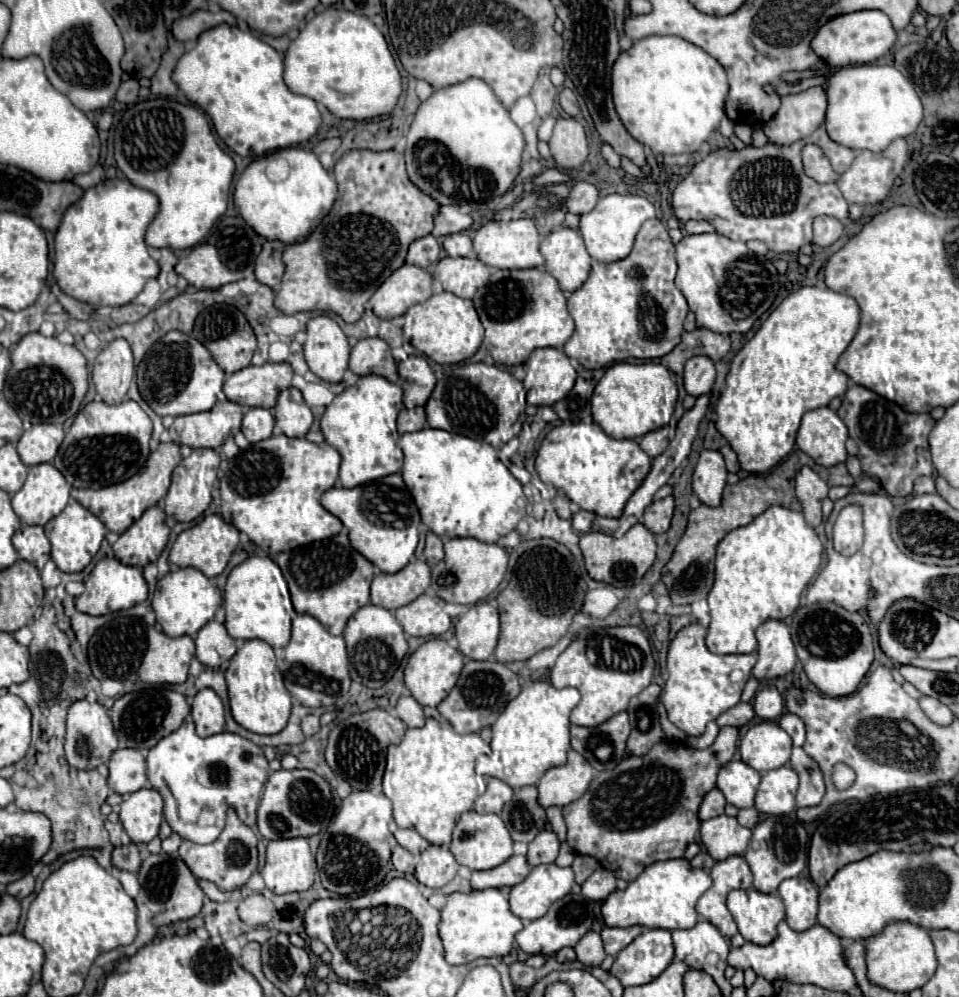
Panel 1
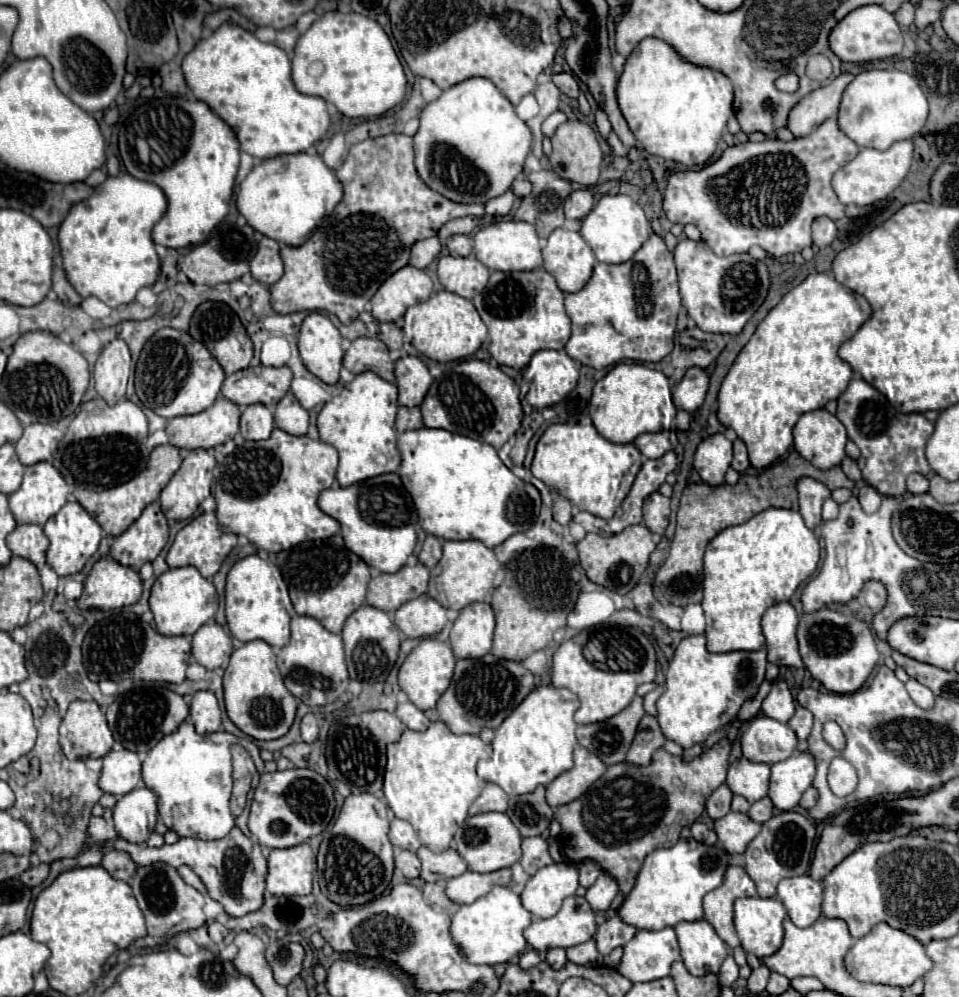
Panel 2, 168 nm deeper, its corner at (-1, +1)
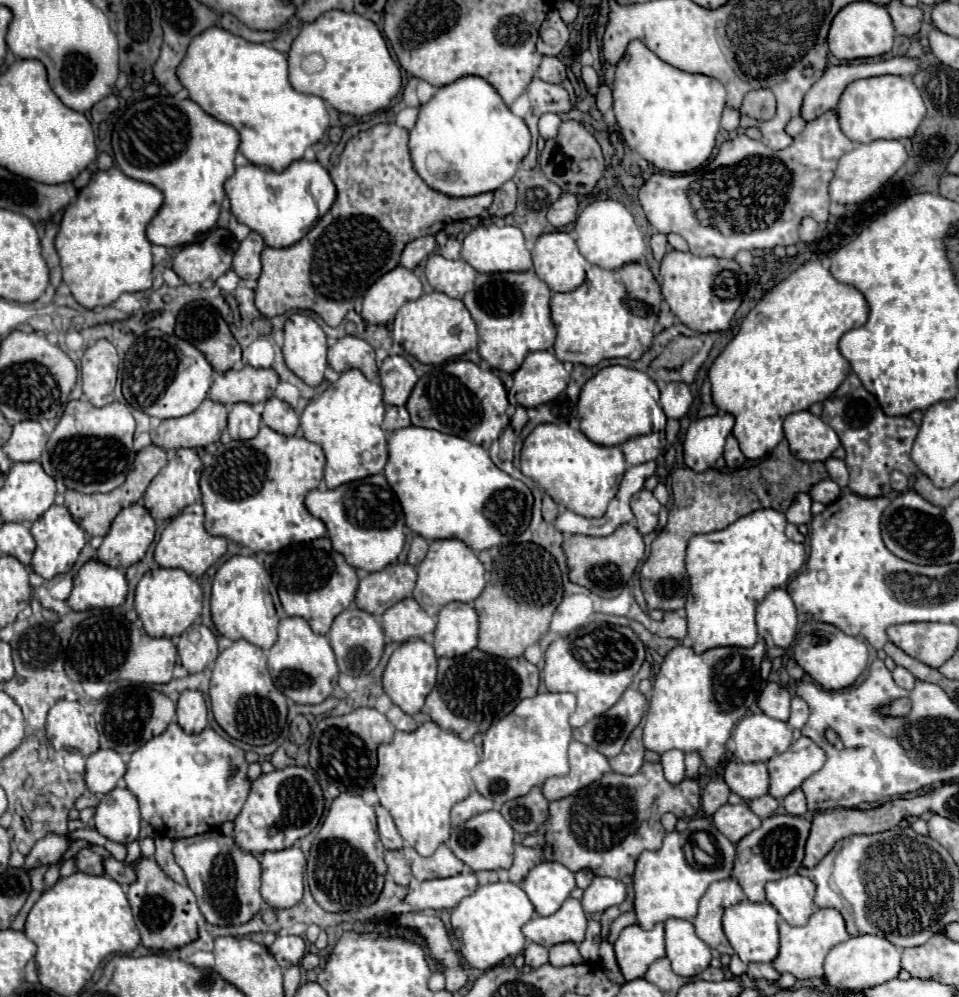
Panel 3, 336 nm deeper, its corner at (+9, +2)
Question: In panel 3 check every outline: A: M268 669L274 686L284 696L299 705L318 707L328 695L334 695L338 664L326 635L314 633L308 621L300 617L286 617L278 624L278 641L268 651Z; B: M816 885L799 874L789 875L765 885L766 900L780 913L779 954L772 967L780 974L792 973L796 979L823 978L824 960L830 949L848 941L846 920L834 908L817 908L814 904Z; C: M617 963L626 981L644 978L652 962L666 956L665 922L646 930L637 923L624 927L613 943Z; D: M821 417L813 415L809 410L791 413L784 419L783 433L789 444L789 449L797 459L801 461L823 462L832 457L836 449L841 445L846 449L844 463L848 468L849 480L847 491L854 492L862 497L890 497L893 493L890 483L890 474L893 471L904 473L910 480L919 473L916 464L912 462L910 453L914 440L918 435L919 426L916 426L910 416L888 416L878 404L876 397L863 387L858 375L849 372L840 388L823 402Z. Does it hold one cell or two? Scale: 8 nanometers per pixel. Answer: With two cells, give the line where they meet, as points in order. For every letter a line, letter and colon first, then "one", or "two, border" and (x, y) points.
A: one
B: two, border (816, 907), (805, 924), (792, 925), (783, 919), (781, 920)
C: one
D: two, border (820, 417), (834, 430), (841, 444)

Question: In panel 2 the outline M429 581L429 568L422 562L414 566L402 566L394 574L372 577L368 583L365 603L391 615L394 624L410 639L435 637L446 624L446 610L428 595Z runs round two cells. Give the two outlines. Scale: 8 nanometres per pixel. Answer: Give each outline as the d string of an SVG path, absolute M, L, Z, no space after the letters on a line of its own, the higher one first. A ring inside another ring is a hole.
M422 562L402 566L394 574L380 574L368 583L365 603L393 615L400 606L427 594L430 581L429 568Z
M428 593L406 602L392 617L398 629L410 639L435 637L446 624L446 610Z

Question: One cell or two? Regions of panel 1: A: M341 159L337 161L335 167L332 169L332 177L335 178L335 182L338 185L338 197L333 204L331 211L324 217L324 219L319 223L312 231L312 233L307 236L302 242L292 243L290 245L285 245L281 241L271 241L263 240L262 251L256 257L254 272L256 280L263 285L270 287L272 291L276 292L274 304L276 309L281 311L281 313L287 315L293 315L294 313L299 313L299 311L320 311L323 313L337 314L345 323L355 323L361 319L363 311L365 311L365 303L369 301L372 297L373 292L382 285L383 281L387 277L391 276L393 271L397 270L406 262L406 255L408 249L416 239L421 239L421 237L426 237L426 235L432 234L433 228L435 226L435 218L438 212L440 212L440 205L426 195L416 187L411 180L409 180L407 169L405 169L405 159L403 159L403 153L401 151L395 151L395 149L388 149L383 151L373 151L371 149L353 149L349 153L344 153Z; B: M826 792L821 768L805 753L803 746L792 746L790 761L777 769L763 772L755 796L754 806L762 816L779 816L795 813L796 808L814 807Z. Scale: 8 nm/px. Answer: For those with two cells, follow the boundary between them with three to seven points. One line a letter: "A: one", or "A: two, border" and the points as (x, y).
A: two, border (286, 246), (281, 253), (284, 271), (276, 291)
B: two, border (789, 763), (798, 777), (795, 793), (796, 807)

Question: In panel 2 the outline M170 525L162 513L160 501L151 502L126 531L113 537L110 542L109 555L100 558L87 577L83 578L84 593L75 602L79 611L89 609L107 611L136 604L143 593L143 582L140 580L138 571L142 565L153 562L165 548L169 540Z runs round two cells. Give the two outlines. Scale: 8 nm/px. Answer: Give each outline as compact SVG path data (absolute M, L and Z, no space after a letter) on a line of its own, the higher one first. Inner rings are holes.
M160 501L151 502L126 531L111 539L109 556L122 566L140 570L165 548L170 525L162 513Z
M109 555L96 562L84 577L84 593L75 605L79 611L123 609L140 600L143 582L139 570L122 566Z

